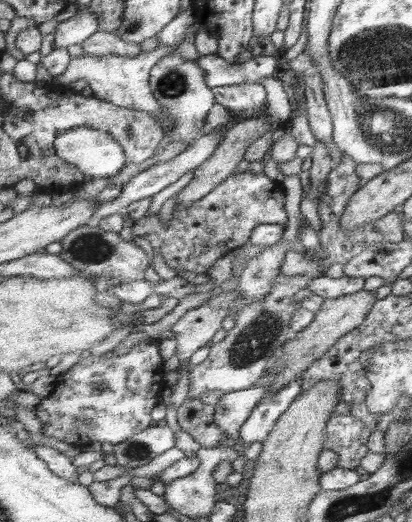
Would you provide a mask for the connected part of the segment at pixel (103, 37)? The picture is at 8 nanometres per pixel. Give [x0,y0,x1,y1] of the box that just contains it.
[82,31,142,58]

